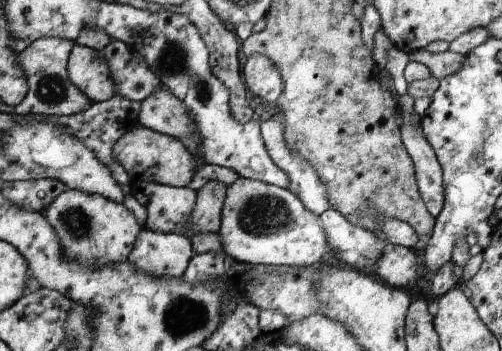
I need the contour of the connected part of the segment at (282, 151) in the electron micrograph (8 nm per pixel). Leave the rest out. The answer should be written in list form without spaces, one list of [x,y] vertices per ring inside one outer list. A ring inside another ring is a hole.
[[[266,120],[262,124],[262,128],[263,142],[266,144],[267,151],[270,152],[275,164],[289,176],[290,185],[287,190],[298,195],[307,210],[318,216],[324,215],[333,208],[330,207],[327,200],[327,189],[317,178],[313,167],[310,167],[307,161],[295,151],[287,148],[283,136],[283,123]]]

